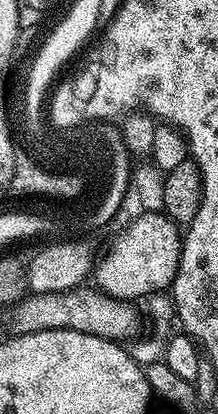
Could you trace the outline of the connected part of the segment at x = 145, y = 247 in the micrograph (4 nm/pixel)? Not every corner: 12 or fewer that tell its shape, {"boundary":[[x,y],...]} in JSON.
{"boundary":[[159,211],[123,224],[95,286],[125,301],[167,292],[181,228]]}

